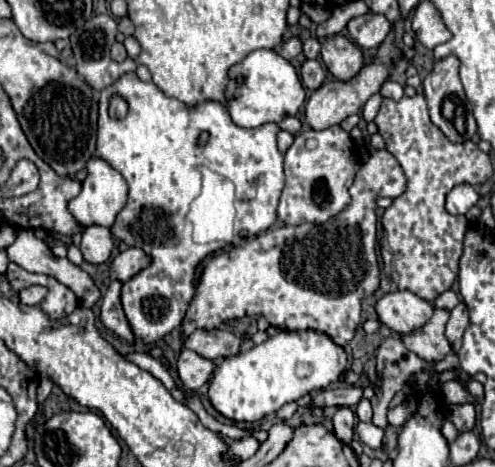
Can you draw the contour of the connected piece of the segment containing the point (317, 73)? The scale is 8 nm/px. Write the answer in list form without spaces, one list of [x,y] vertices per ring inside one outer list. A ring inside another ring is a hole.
[[[306,59],[300,67],[300,79],[302,79],[302,85],[306,89],[314,91],[323,84],[324,79],[326,79],[326,71],[322,69],[322,65],[316,59],[314,61]]]

